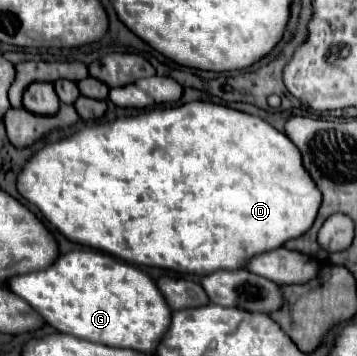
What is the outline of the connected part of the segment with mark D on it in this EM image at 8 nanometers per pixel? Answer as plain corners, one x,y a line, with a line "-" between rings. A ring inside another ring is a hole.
191,101
185,105
169,107
169,109
153,109
149,113
133,115
133,117
119,117
111,123
103,125
87,125
81,131
73,133
67,139
55,141
51,145
45,145
19,173
17,179
17,189
19,193
35,203
39,211
49,219
67,239
93,247
97,251
103,251
107,255
119,257
131,265
145,265
145,267
159,267
159,269
173,269
177,273
187,273
187,275
209,275
215,271
237,271
245,269
245,265
261,253
273,251
283,247
289,239
301,237
305,231
311,229
317,211
321,207
321,191
317,183
311,179
309,171
303,167
301,153
293,141
271,127
267,121
261,117
249,115
235,111
225,105
215,105
207,101

